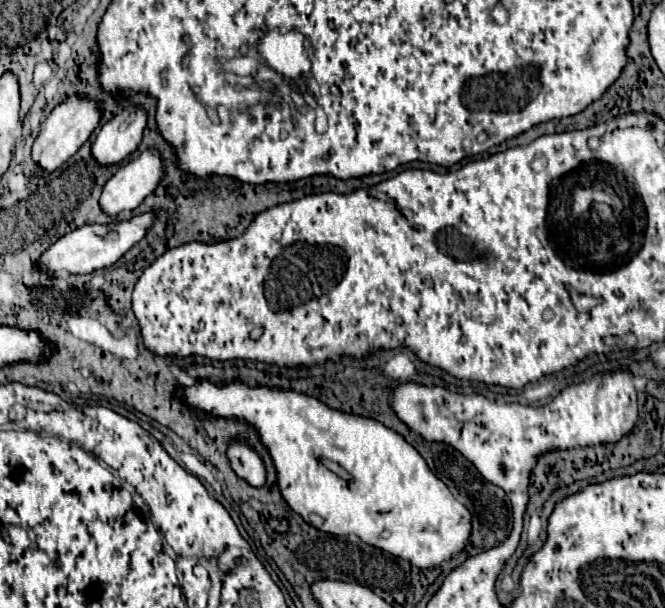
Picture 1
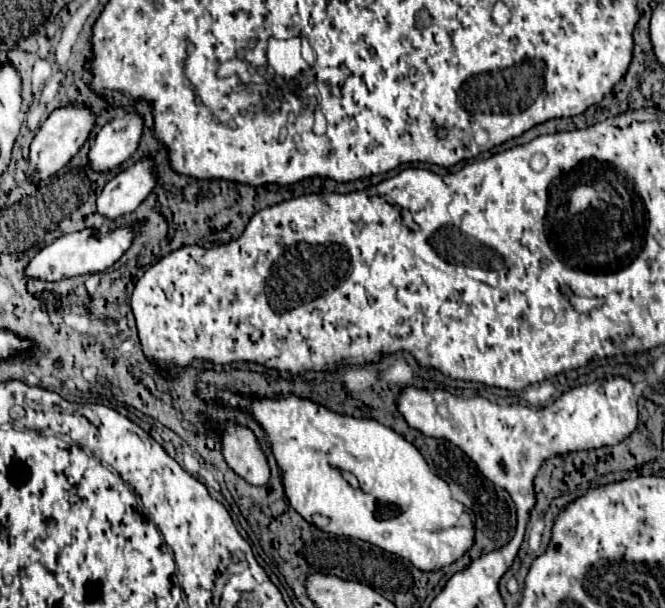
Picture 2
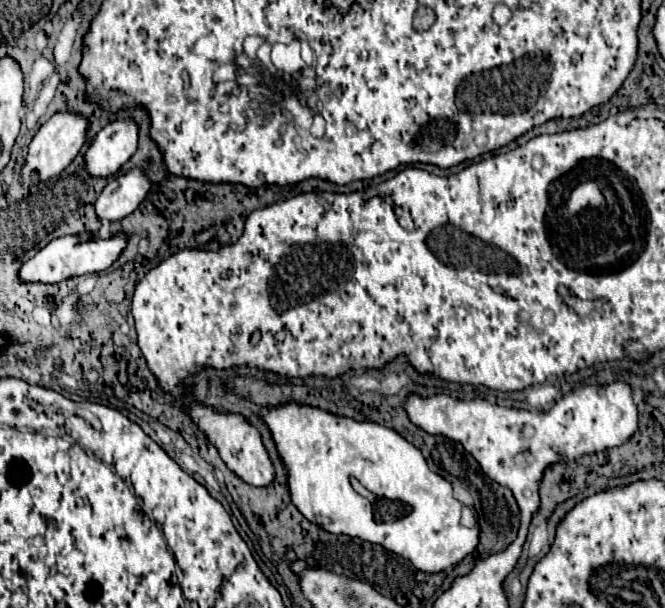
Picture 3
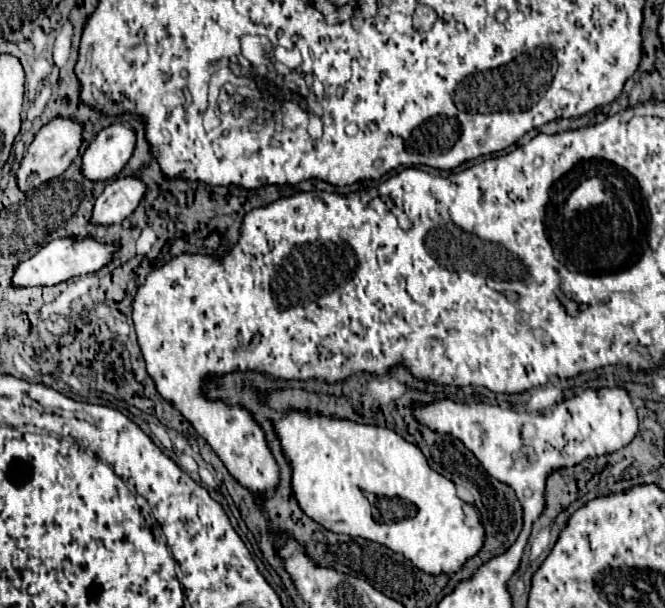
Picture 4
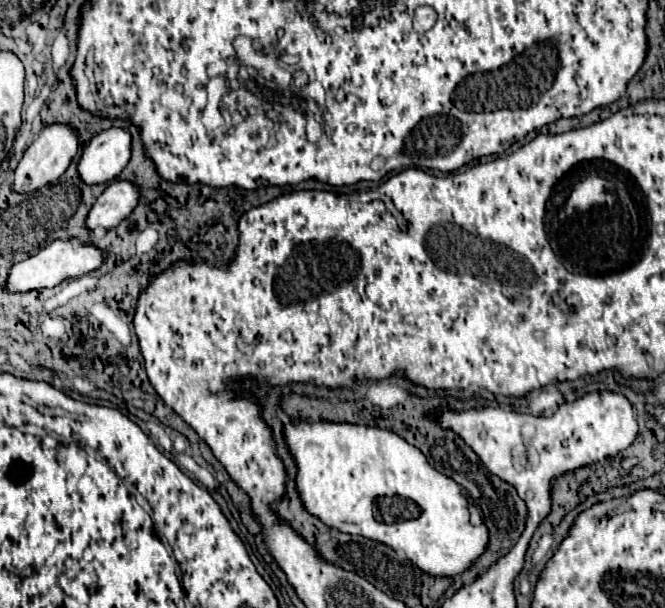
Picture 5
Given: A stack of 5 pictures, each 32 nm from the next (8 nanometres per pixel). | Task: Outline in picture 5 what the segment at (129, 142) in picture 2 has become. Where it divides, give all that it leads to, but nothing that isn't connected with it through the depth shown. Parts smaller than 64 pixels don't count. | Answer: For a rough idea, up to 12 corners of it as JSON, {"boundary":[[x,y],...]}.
{"boundary":[[104,130],[78,162],[84,184],[114,180],[130,160],[130,134]]}

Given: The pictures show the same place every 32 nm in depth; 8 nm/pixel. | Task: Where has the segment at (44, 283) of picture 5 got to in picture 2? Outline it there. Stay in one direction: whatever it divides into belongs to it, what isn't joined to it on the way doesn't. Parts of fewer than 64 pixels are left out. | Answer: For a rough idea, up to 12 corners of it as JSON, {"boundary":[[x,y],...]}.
{"boundary":[[94,230],[44,246],[24,276],[56,282],[110,268],[138,230]]}

